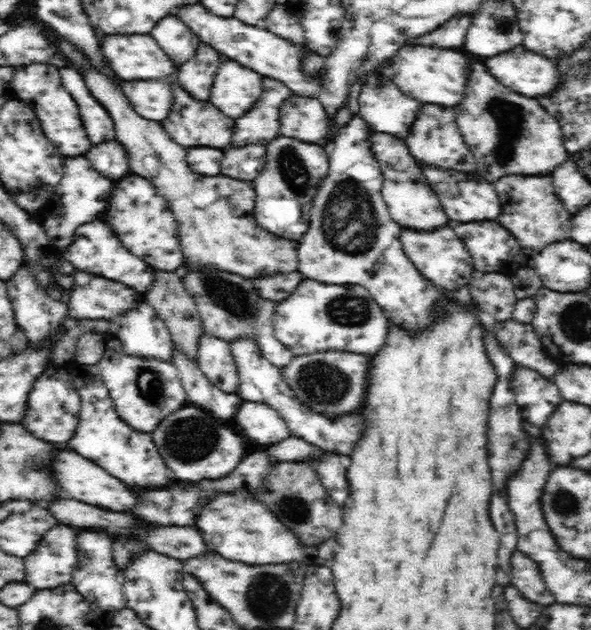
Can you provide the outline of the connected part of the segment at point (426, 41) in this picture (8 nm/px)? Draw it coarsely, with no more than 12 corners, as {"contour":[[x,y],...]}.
{"contour":[[451,18],[423,42],[407,45],[463,49],[471,18]]}

